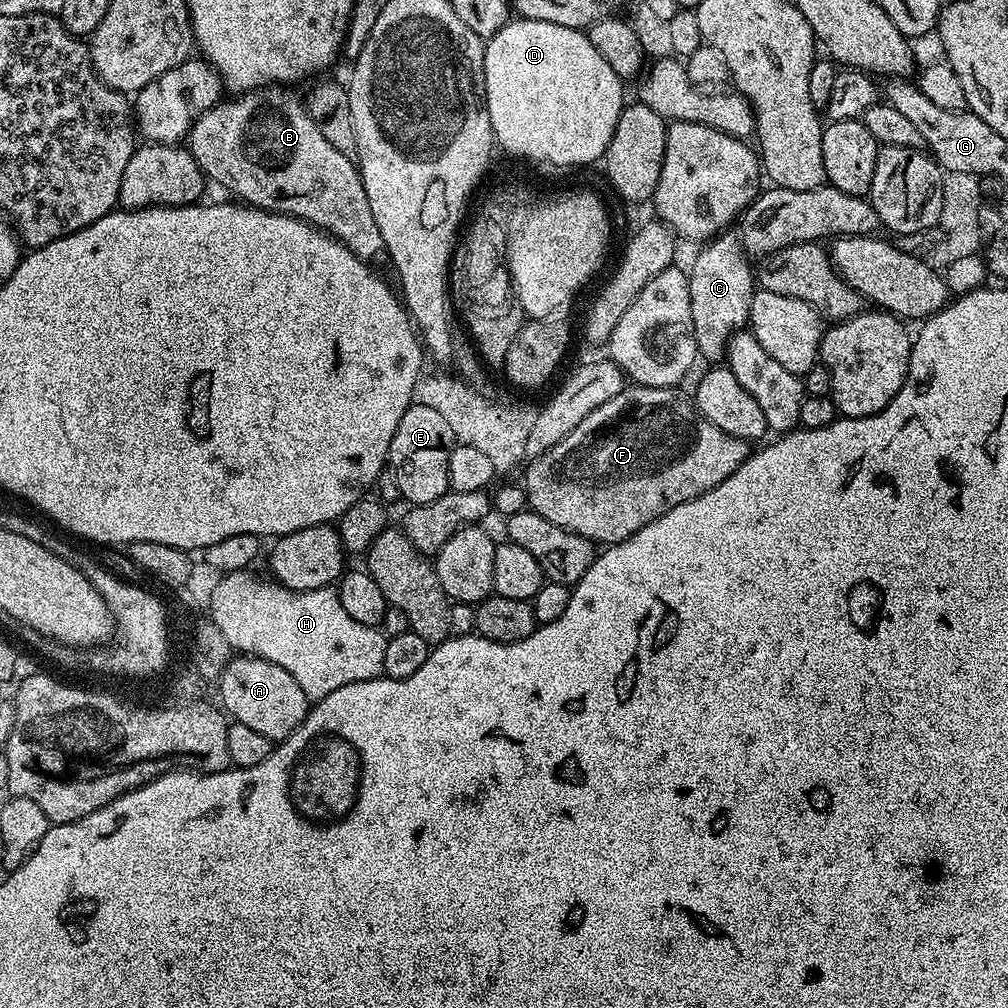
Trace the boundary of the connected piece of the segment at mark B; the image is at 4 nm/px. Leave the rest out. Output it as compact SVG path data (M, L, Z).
M269 86L267 88L255 88L249 92L242 92L233 95L231 98L221 99L210 110L206 110L194 122L194 126L188 131L186 137L186 147L192 156L198 162L198 166L203 170L205 177L209 181L212 180L216 184L221 184L228 192L233 192L237 201L243 202L253 208L265 208L268 212L279 212L281 216L296 216L306 223L314 225L341 240L347 248L350 249L358 259L364 261L365 264L376 270L384 270L380 268L388 268L390 261L388 251L386 250L386 242L382 239L382 234L378 231L378 222L374 222L374 214L370 211L370 198L366 198L366 190L364 183L360 177L360 170L357 161L351 156L342 154L342 150L338 150L335 146L330 146L330 142L326 142L326 138L322 138L322 130L318 130L318 126L314 122L314 118L310 118L305 101L300 100L284 86Z

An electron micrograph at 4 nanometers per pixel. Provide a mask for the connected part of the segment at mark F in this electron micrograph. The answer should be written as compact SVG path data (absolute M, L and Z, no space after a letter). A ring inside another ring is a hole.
M626 386L610 402L602 402L562 442L535 457L524 472L522 487L531 511L542 514L546 522L562 526L562 530L582 534L600 546L617 544L633 536L642 526L662 518L674 506L690 502L726 482L750 455L749 441L734 438L726 430L718 430L696 408L691 399L679 396L676 388Z

